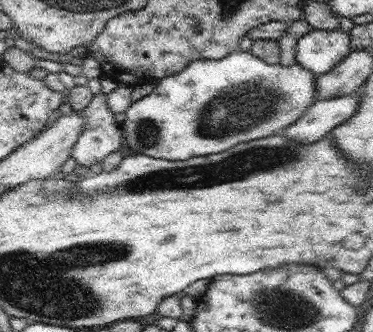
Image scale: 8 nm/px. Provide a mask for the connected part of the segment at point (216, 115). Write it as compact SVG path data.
M237 50L218 60L196 59L182 72L160 79L152 92L126 109L125 120L121 123L124 143L136 154L185 161L197 155L231 149L237 143L267 138L295 123L316 102L316 78L300 63L268 64L251 51Z

